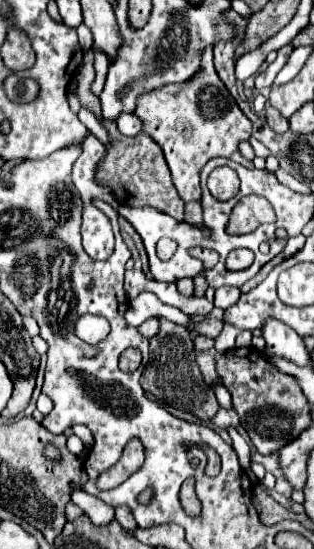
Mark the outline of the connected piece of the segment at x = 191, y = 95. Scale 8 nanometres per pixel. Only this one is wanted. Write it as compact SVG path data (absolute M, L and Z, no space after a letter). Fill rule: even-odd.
M207 46L205 50L203 50L203 56L201 56L201 70L191 78L191 80L187 80L187 82L181 82L181 84L167 84L167 86L161 86L161 88L157 88L157 90L151 90L151 92L145 92L145 94L141 94L139 98L137 98L137 108L135 108L135 116L139 116L141 120L145 120L145 126L143 126L143 132L147 132L147 134L151 134L157 142L159 142L159 146L163 148L163 152L165 152L165 160L167 160L167 164L169 164L169 168L173 170L173 184L175 184L175 188L177 188L177 192L179 192L179 196L185 200L185 202L191 202L191 200L201 200L201 188L199 188L199 174L201 174L201 170L203 170L203 166L211 160L211 158L217 158L217 156L225 156L225 158L229 158L229 160L233 160L233 162L237 162L237 164L243 164L243 166L247 166L247 168L253 168L253 162L249 162L249 160L245 160L243 156L241 156L241 152L239 152L239 142L243 142L243 140L249 140L251 138L251 122L249 122L249 118L239 110L239 106L237 106L237 102L233 100L233 96L231 96L231 100L229 100L229 90L225 88L225 84L221 82L221 78L217 76L217 72L215 72L215 68L213 68L213 48L211 46Z

